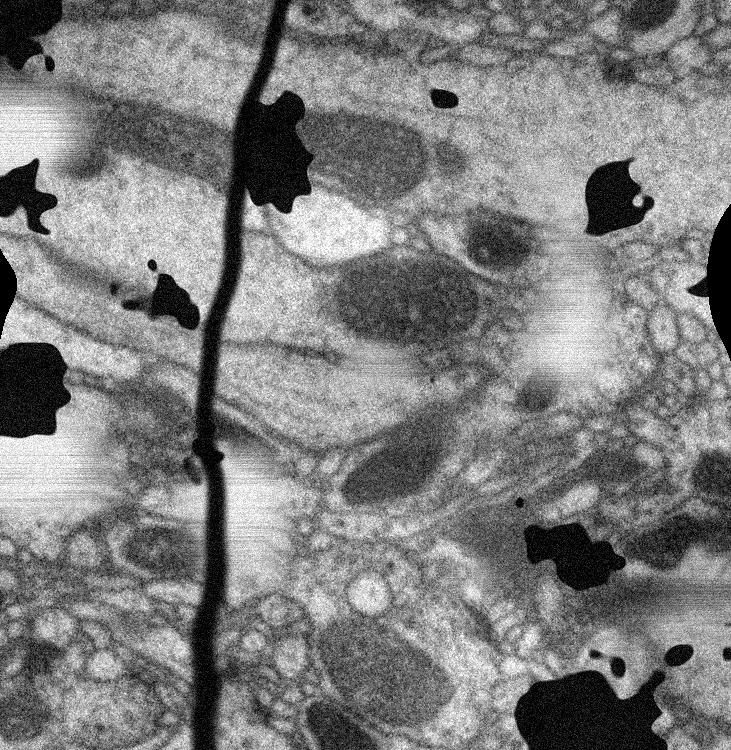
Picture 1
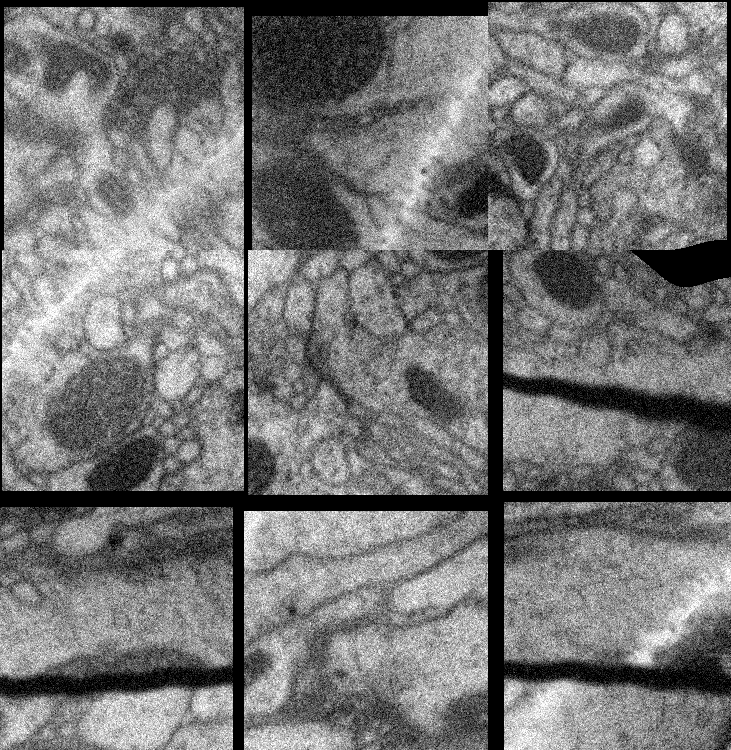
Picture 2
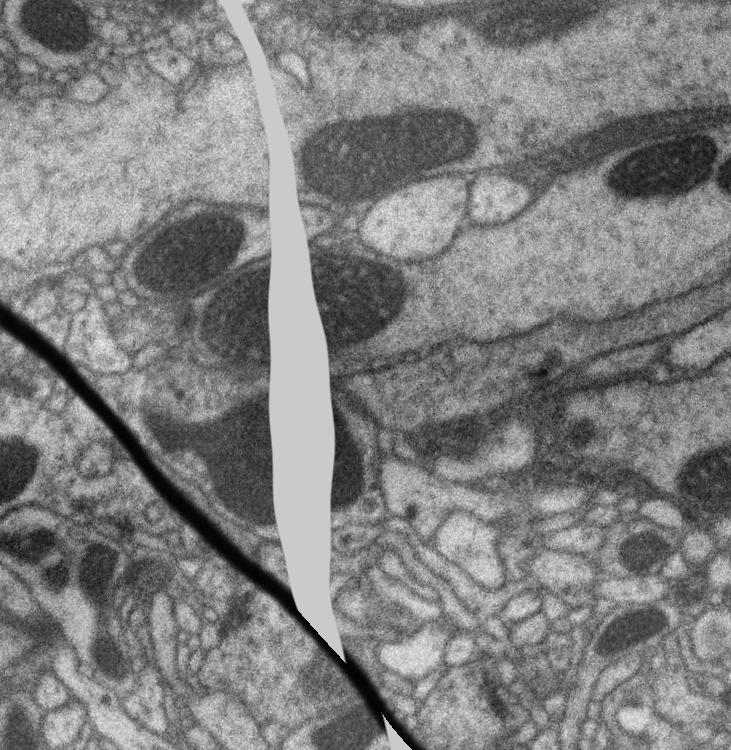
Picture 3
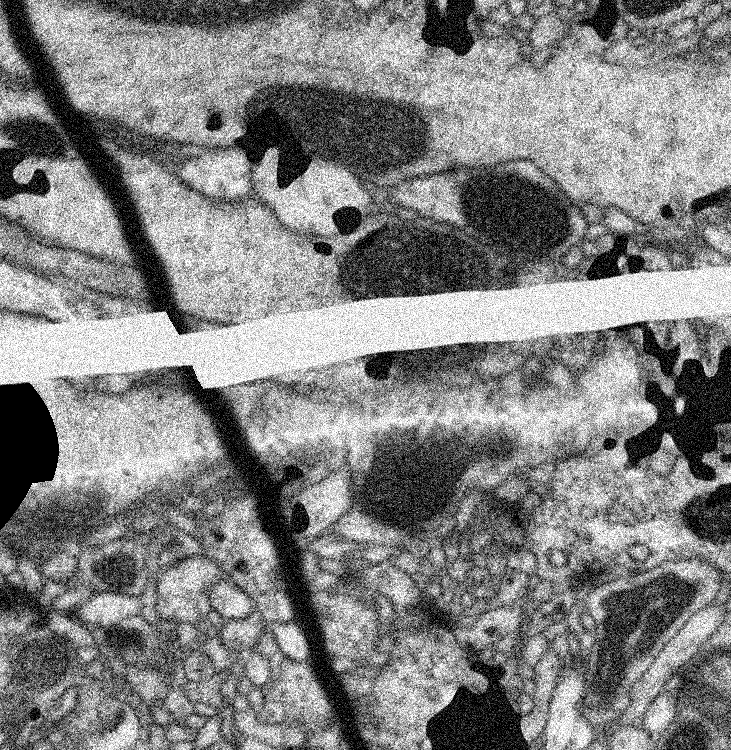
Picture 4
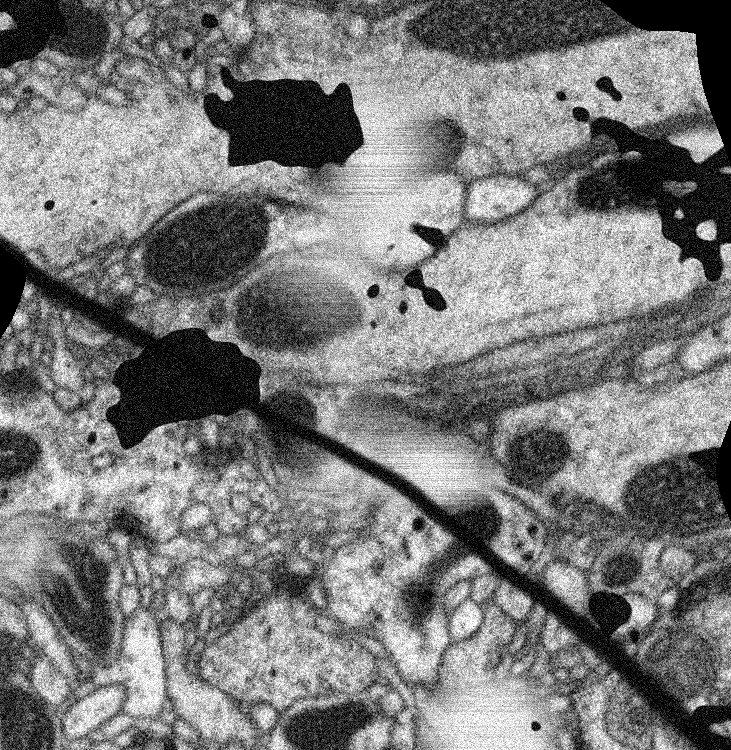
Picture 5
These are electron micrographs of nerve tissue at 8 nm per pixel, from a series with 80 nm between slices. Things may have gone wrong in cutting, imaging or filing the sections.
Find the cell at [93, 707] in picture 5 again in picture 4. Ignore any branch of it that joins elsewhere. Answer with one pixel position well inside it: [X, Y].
[632, 747]

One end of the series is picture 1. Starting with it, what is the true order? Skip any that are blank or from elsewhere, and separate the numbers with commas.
1, 2, 3, 4, 5

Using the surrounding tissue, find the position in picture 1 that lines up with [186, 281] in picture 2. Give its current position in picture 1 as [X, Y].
[283, 556]

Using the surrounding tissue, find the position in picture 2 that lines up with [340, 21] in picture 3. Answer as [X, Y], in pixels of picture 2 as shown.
[76, 551]

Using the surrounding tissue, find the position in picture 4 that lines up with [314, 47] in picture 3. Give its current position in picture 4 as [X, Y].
[418, 21]

